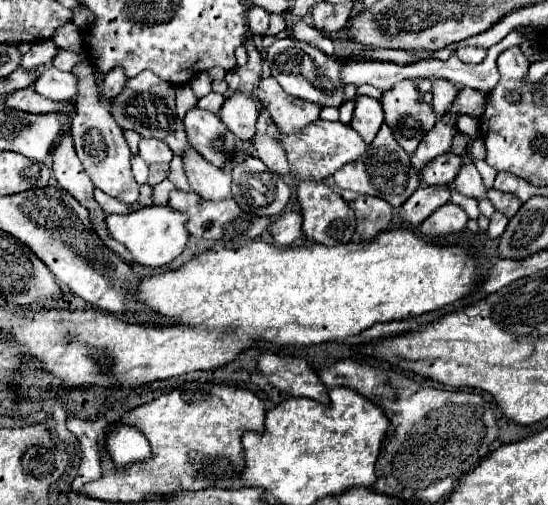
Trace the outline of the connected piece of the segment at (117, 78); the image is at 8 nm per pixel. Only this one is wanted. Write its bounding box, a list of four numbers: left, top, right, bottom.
[102,70,126,98]

